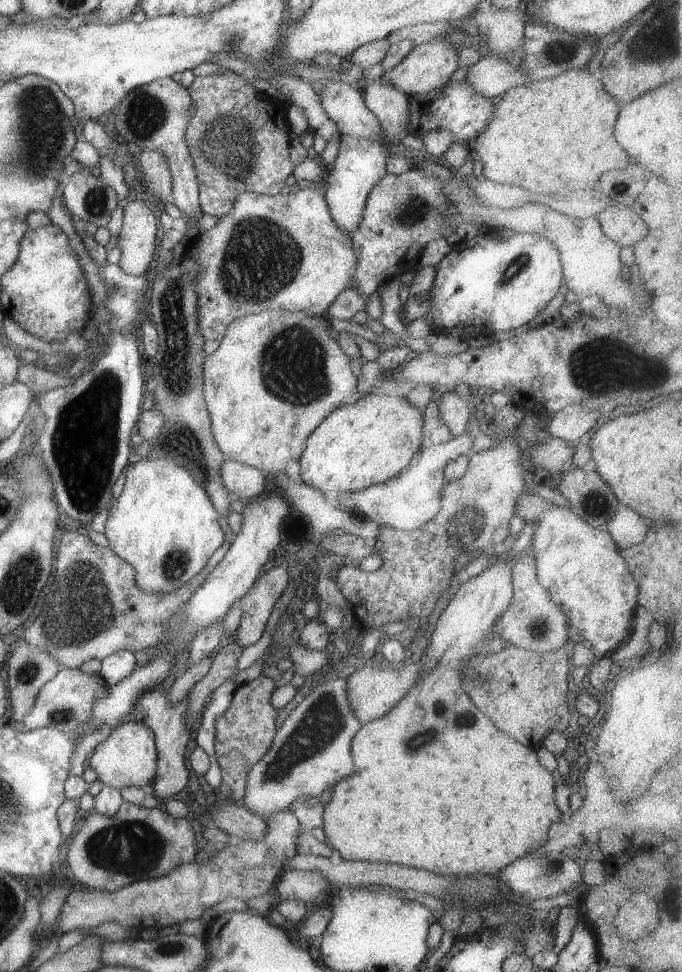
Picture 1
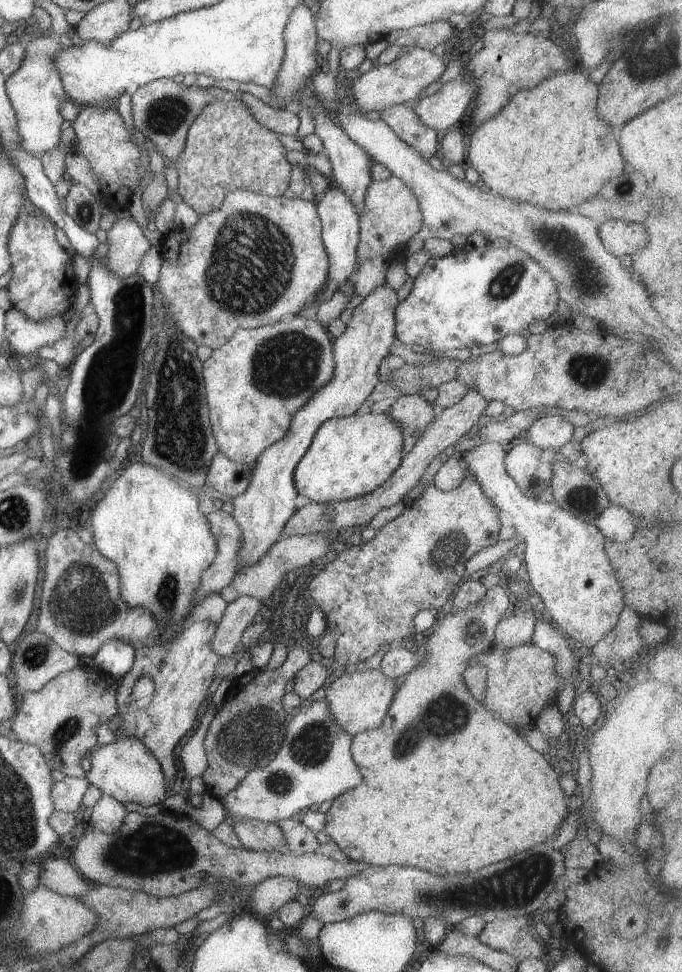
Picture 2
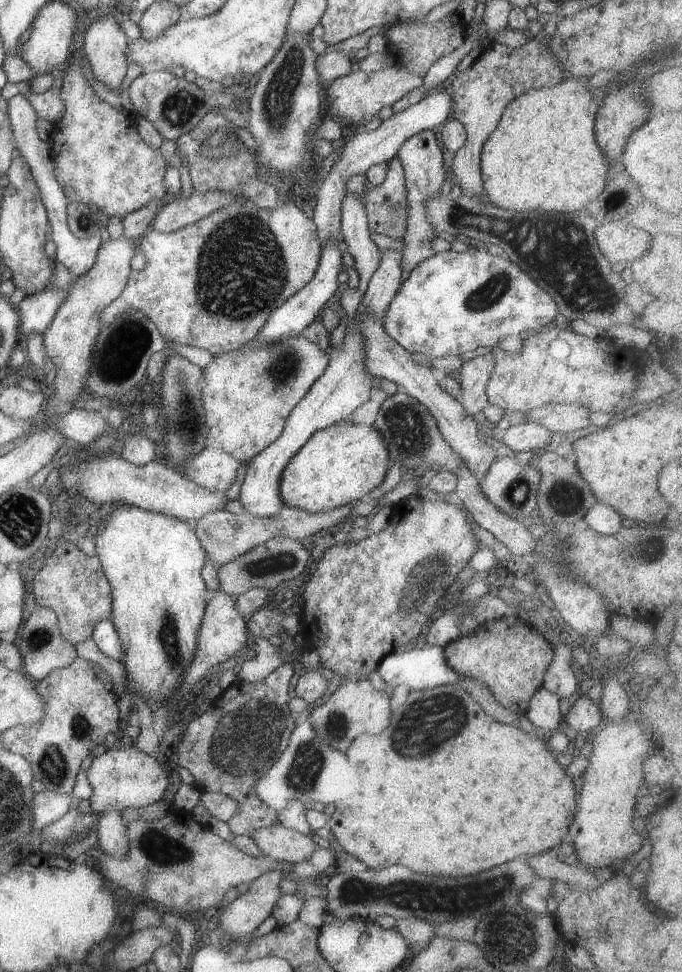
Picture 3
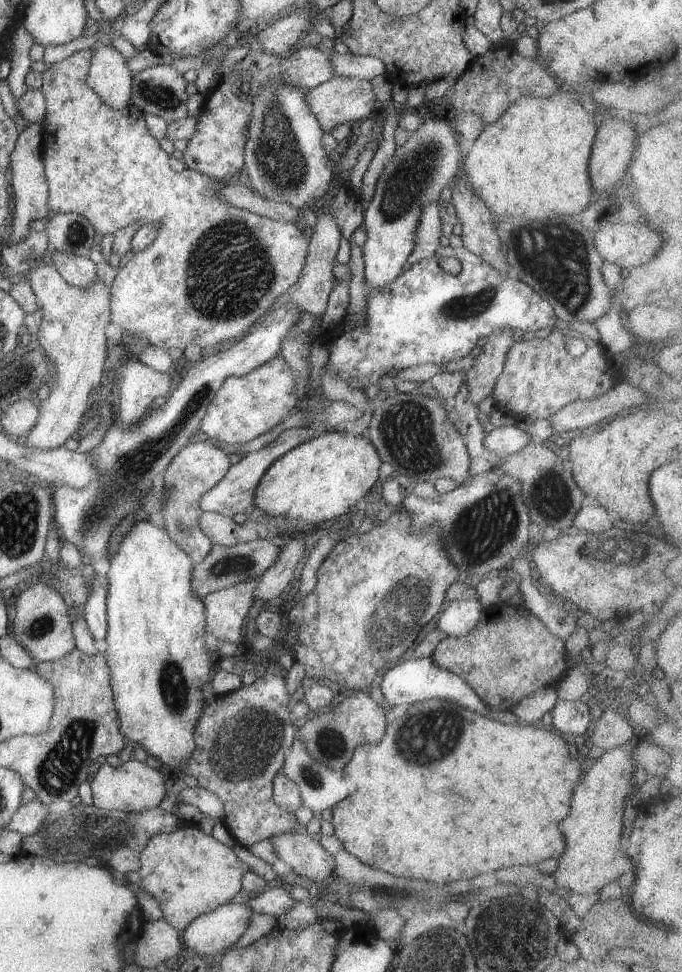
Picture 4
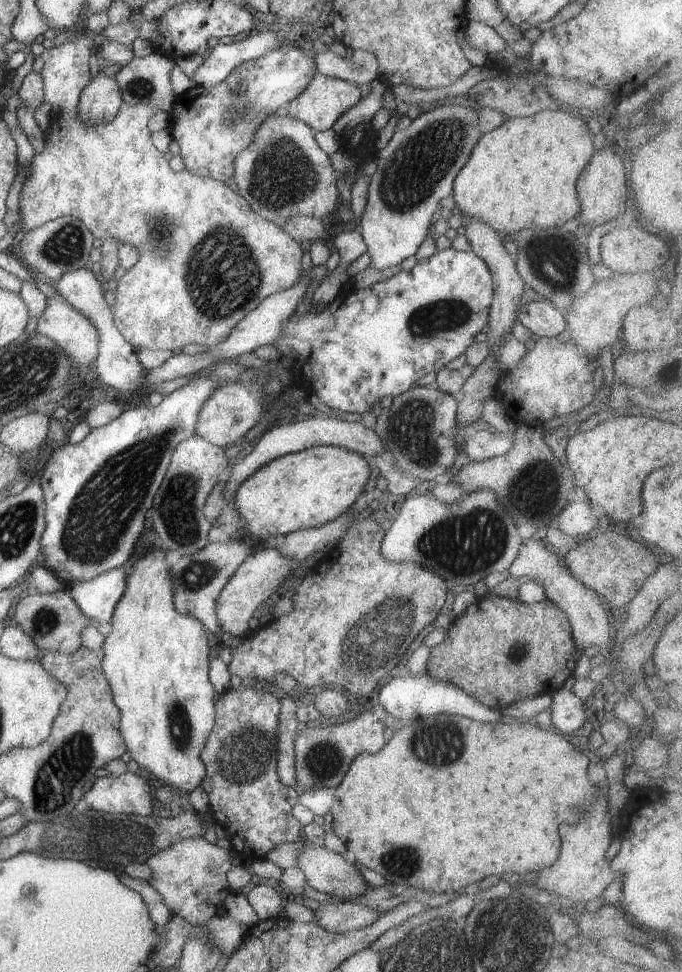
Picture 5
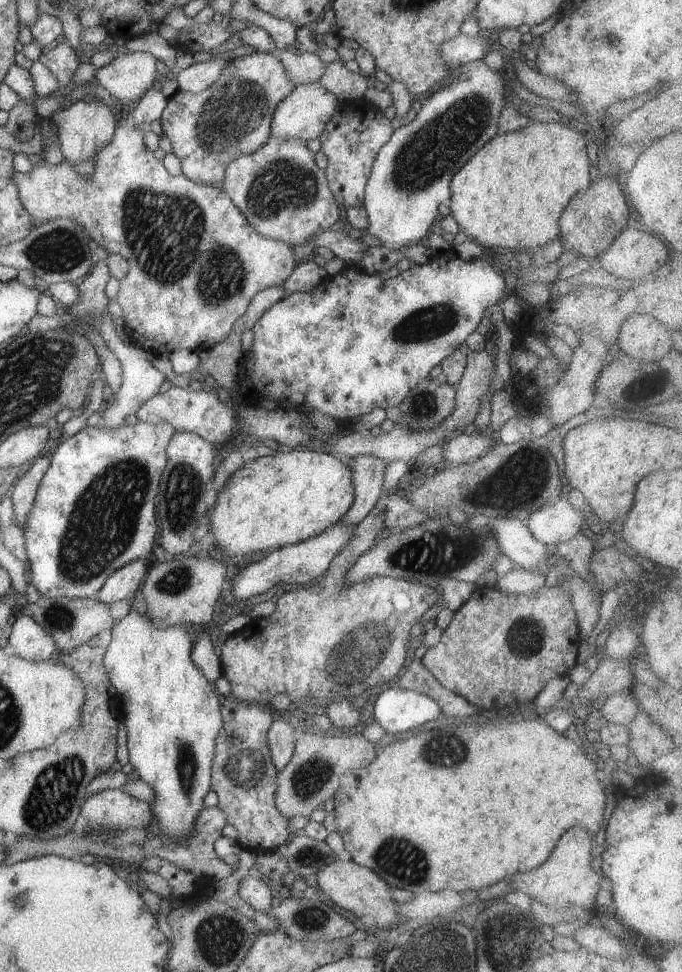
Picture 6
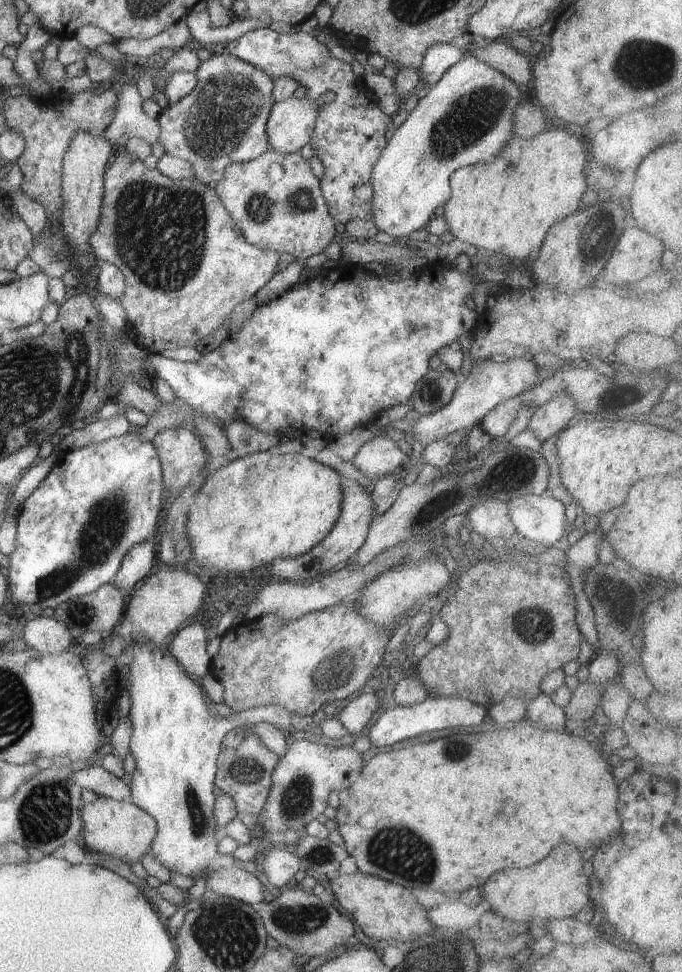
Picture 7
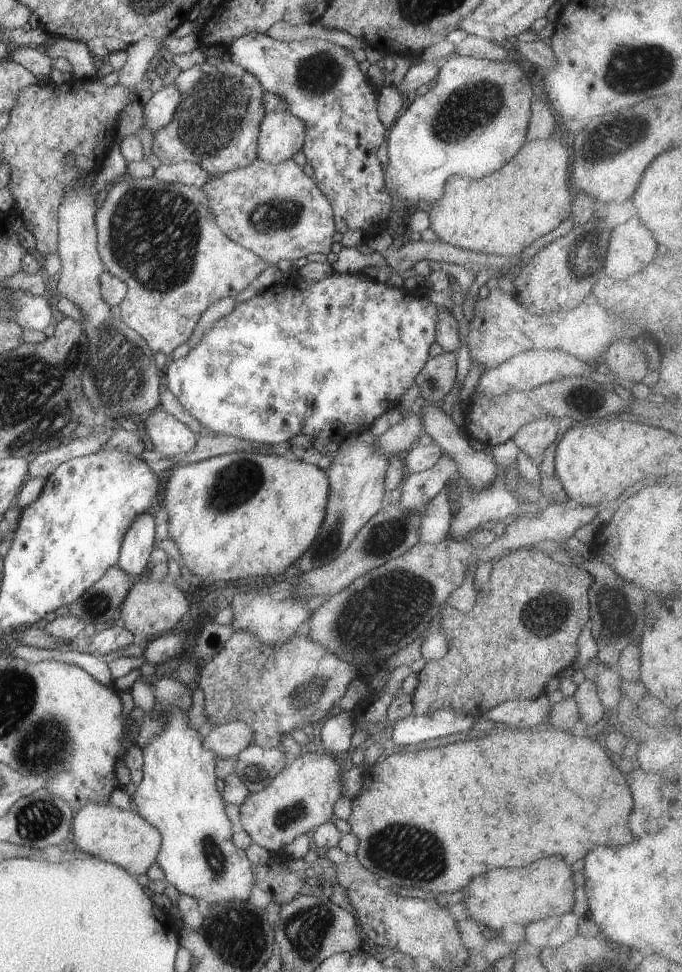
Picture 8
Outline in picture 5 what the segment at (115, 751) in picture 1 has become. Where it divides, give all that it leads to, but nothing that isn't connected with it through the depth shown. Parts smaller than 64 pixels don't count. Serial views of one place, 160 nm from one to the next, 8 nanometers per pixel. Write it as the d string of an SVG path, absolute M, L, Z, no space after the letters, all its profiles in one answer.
M133 772L95 778L83 799L89 809L114 814L152 815L153 787Z

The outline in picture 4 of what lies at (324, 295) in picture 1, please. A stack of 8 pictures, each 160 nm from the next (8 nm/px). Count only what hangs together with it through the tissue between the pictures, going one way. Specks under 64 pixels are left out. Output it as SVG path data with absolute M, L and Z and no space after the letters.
M91 48L87 50L75 50L65 60L49 64L47 70L42 73L42 84L40 87L45 96L46 110L42 119L42 162L43 171L48 181L49 196L46 198L46 208L49 215L58 213L74 213L83 216L93 228L94 233L105 235L114 234L123 226L131 223L156 224L157 235L151 244L143 251L134 254L129 264L117 269L117 275L112 282L111 299L109 300L110 322L121 328L121 331L129 335L144 339L149 345L169 350L177 348L183 351L190 345L197 346L201 350L214 346L219 342L230 339L239 340L245 336L244 332L251 327L251 324L261 317L270 305L278 298L285 289L293 285L298 279L299 273L304 265L307 240L302 234L302 223L289 223L279 220L270 220L260 215L236 208L227 202L217 198L217 190L223 182L218 179L198 174L190 169L182 172L174 172L169 168L167 159L170 157L158 146L158 142L151 137L147 131L143 114L130 103L120 110L113 110L101 102L101 96L97 96L86 84L87 68L91 59Z

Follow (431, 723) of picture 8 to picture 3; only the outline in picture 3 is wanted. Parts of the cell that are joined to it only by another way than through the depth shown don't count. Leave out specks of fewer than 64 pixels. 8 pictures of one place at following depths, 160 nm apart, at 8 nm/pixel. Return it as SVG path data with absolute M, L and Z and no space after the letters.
M424 646L412 648L411 650L400 650L390 652L378 662L375 670L383 679L387 689L405 684L409 690L422 691L439 685L457 685L458 674L446 663L442 646Z

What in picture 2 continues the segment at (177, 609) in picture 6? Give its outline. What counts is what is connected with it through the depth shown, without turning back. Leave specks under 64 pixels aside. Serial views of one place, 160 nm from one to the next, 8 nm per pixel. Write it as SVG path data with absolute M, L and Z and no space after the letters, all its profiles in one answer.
M318 534L289 535L282 539L279 538L275 543L269 545L265 554L262 554L261 559L246 567L241 567L233 575L229 584L225 585L218 593L226 604L241 595L250 596L261 601L279 586L279 582L287 572L295 568L308 566L315 558L323 556L331 548L331 546L327 546L330 545L328 544L328 539L318 536Z

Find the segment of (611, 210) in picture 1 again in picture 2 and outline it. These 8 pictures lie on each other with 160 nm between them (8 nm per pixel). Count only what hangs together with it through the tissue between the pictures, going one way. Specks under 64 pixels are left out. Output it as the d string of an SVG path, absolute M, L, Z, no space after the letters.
M605 219L598 223L598 235L607 252L627 259L631 253L641 250L649 239L642 223L619 219Z

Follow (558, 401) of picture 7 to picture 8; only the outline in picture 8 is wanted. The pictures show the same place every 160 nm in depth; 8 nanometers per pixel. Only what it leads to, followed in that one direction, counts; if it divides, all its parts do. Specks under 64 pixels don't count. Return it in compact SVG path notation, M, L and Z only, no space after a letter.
M549 418L543 422L532 420L519 427L512 440L518 450L523 451L538 466L542 452L555 440L556 430L557 426Z

